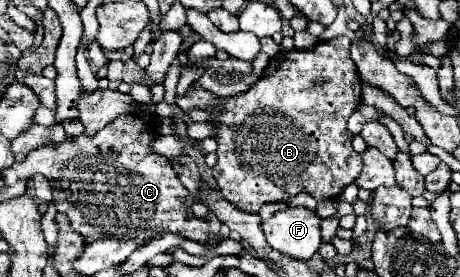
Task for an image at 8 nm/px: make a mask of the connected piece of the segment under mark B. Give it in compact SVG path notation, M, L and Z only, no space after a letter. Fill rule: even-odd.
M335 37L307 51L281 51L269 61L255 87L207 109L209 113L219 113L211 117L217 123L217 165L213 167L213 177L227 201L247 213L257 213L265 203L289 201L297 193L309 193L317 201L337 197L359 177L363 159L351 147L353 135L347 131L347 119L361 105L361 81L351 61L349 45L349 37ZM315 79L323 79L325 83L315 85Z

